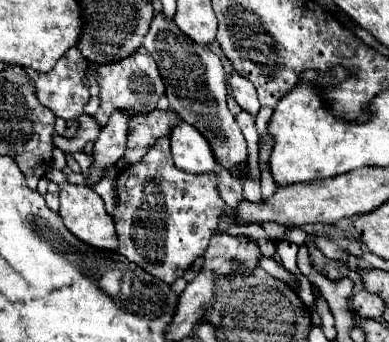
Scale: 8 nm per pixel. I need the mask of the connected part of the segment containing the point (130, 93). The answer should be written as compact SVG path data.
M138 48L132 56L114 62L110 66L100 66L98 68L98 84L100 84L100 108L94 114L94 118L98 120L100 126L104 126L110 118L110 114L116 108L128 110L130 114L144 114L156 108L160 96L164 94L164 82L158 74L158 66L154 64L154 60L150 58L150 54L144 48Z

